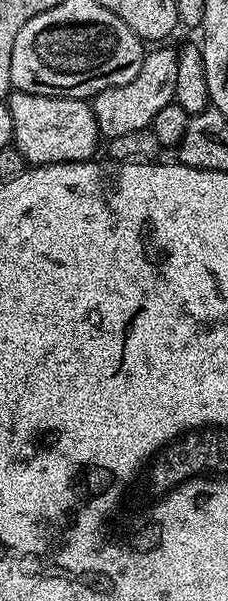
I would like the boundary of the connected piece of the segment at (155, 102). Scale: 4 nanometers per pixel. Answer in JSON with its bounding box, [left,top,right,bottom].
[90,47,176,138]

